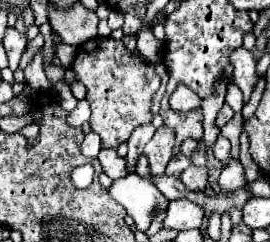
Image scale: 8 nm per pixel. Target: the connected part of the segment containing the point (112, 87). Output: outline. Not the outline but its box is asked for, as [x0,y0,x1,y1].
[72,36,160,148]

